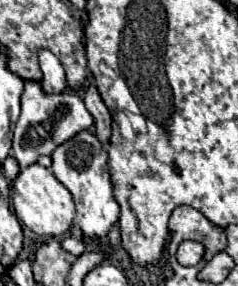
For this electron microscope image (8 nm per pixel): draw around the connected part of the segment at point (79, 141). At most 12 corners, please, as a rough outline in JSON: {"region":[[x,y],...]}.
{"region":[[88,130],[52,152],[76,224],[106,236],[120,214],[100,140]]}

